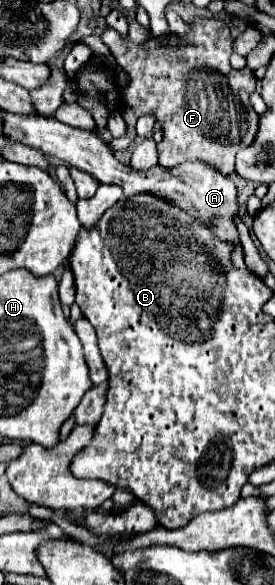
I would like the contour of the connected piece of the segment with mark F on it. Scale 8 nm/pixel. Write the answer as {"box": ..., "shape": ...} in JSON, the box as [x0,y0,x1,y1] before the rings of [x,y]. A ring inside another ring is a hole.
{"box":[101,17,259,175],"shape":[[[211,17],[211,19],[197,19],[185,37],[167,35],[163,39],[147,39],[143,43],[129,41],[125,45],[119,33],[107,27],[101,33],[101,39],[111,49],[111,55],[115,57],[119,67],[129,75],[129,85],[123,89],[121,95],[125,103],[125,109],[121,111],[123,119],[127,121],[127,111],[135,111],[133,117],[155,115],[157,123],[163,129],[163,141],[157,147],[159,165],[169,169],[185,161],[205,161],[223,175],[233,173],[235,153],[253,141],[259,115],[247,103],[251,91],[255,89],[255,77],[251,69],[235,71],[229,65],[229,57],[233,53],[233,39],[229,27],[221,19]]]}

